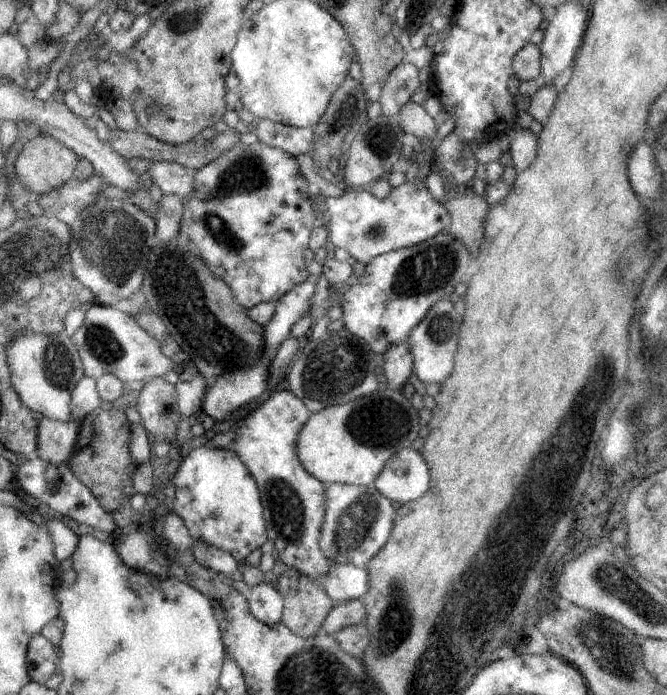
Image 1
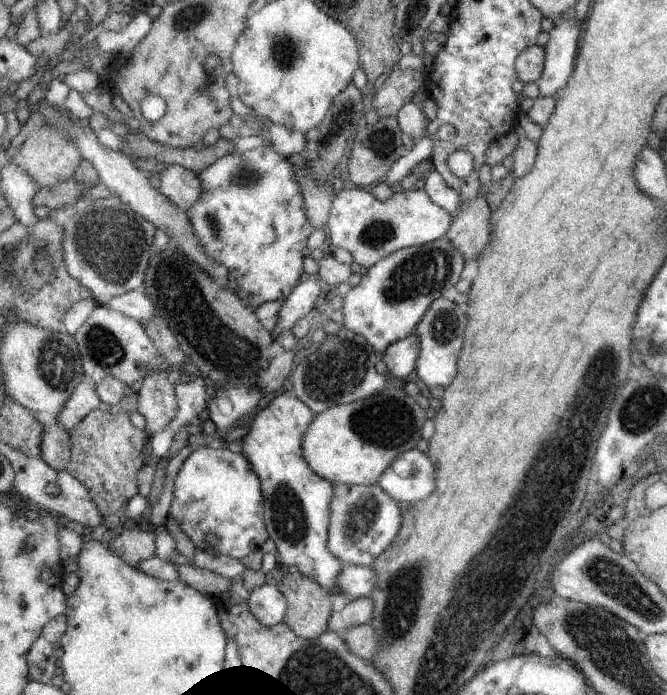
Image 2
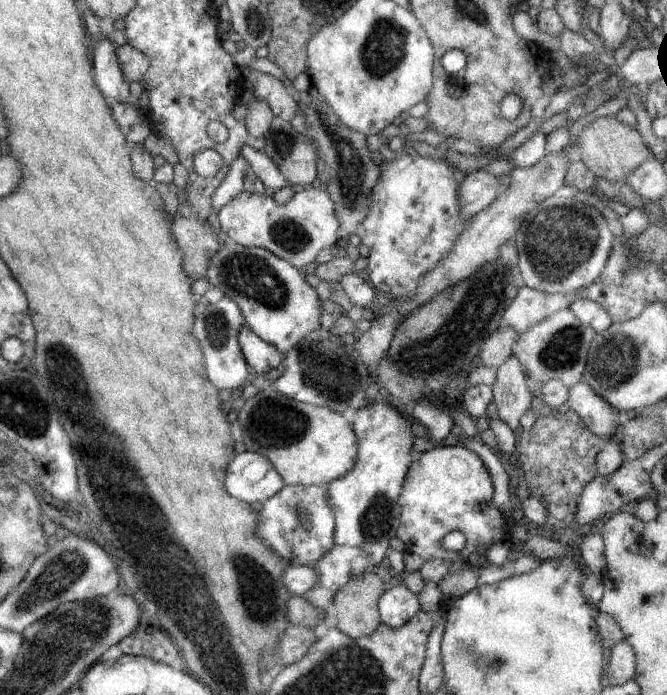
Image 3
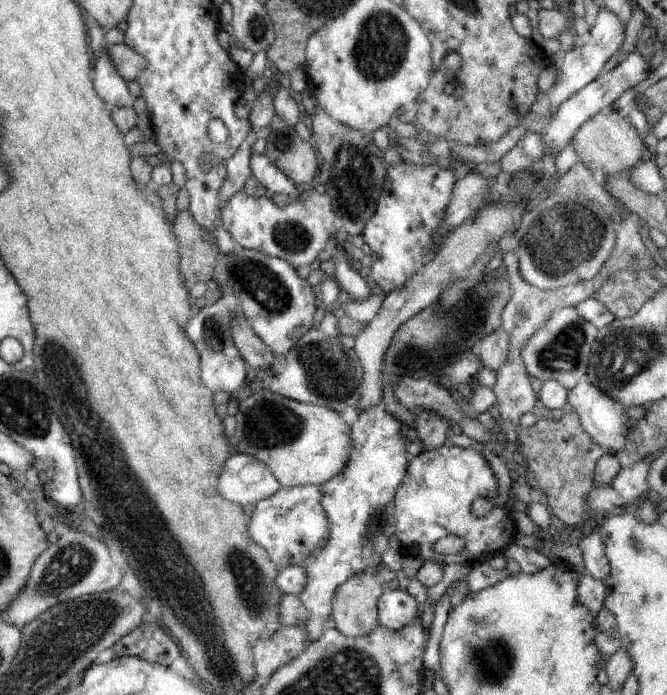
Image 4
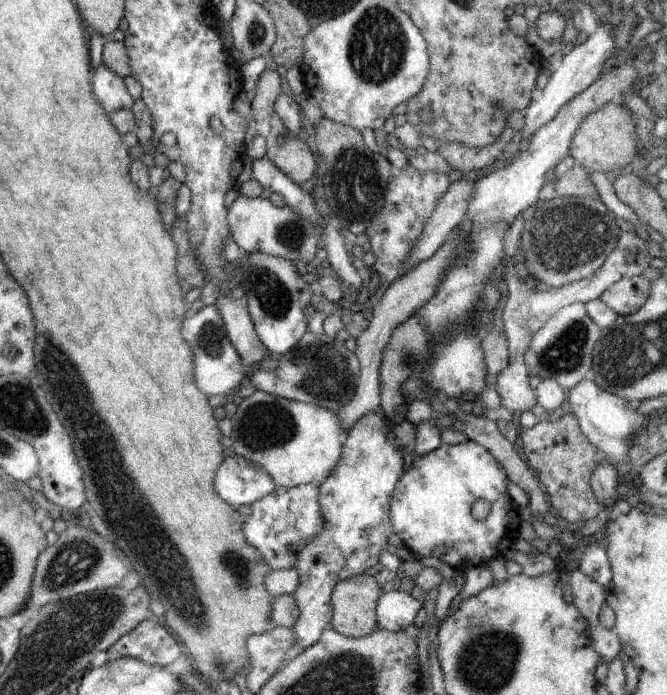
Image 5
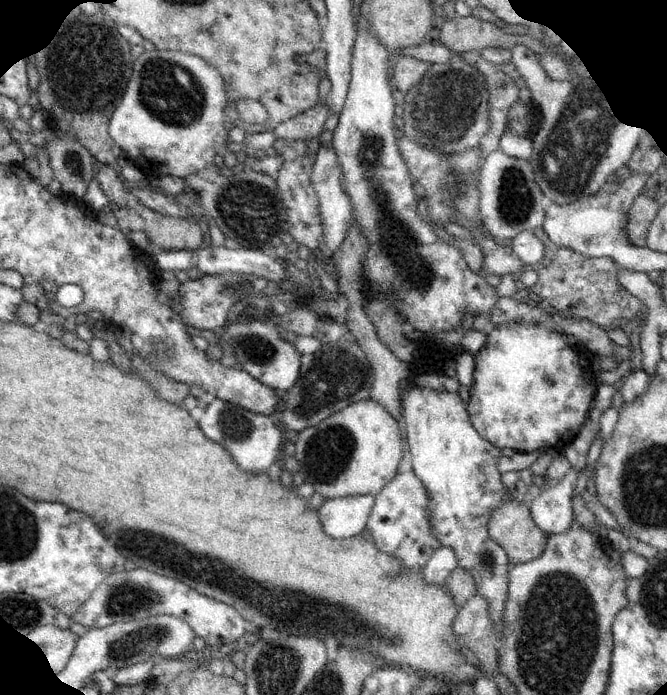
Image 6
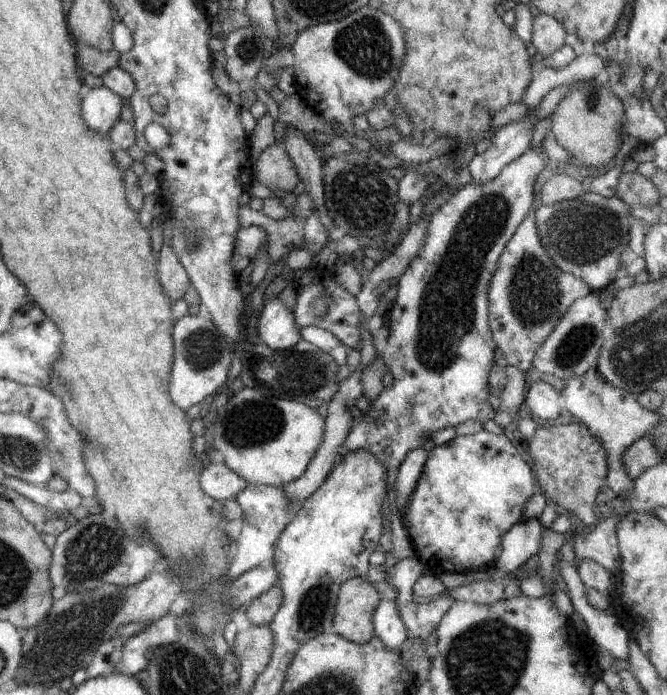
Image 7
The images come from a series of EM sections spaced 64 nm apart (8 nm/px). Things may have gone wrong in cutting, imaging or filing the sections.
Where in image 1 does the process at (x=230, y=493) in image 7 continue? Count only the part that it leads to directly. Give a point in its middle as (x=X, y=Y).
(x=405, y=478)

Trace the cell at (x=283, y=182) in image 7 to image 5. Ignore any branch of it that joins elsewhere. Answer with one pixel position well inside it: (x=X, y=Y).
(x=291, y=157)

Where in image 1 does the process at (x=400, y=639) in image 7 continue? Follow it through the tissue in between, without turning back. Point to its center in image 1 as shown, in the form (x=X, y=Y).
(x=265, y=602)

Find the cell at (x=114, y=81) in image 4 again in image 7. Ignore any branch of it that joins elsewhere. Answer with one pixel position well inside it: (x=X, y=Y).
(x=100, y=109)

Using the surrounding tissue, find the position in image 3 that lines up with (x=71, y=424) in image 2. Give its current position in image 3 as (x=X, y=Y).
(x=595, y=424)

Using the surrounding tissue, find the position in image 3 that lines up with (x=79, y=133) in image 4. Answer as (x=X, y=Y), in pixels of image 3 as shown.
(x=79, y=133)

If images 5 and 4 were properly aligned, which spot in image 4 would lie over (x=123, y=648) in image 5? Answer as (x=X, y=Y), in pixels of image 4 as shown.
(x=123, y=648)

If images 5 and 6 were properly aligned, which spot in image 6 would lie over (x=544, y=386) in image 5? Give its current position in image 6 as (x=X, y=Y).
(x=519, y=241)

